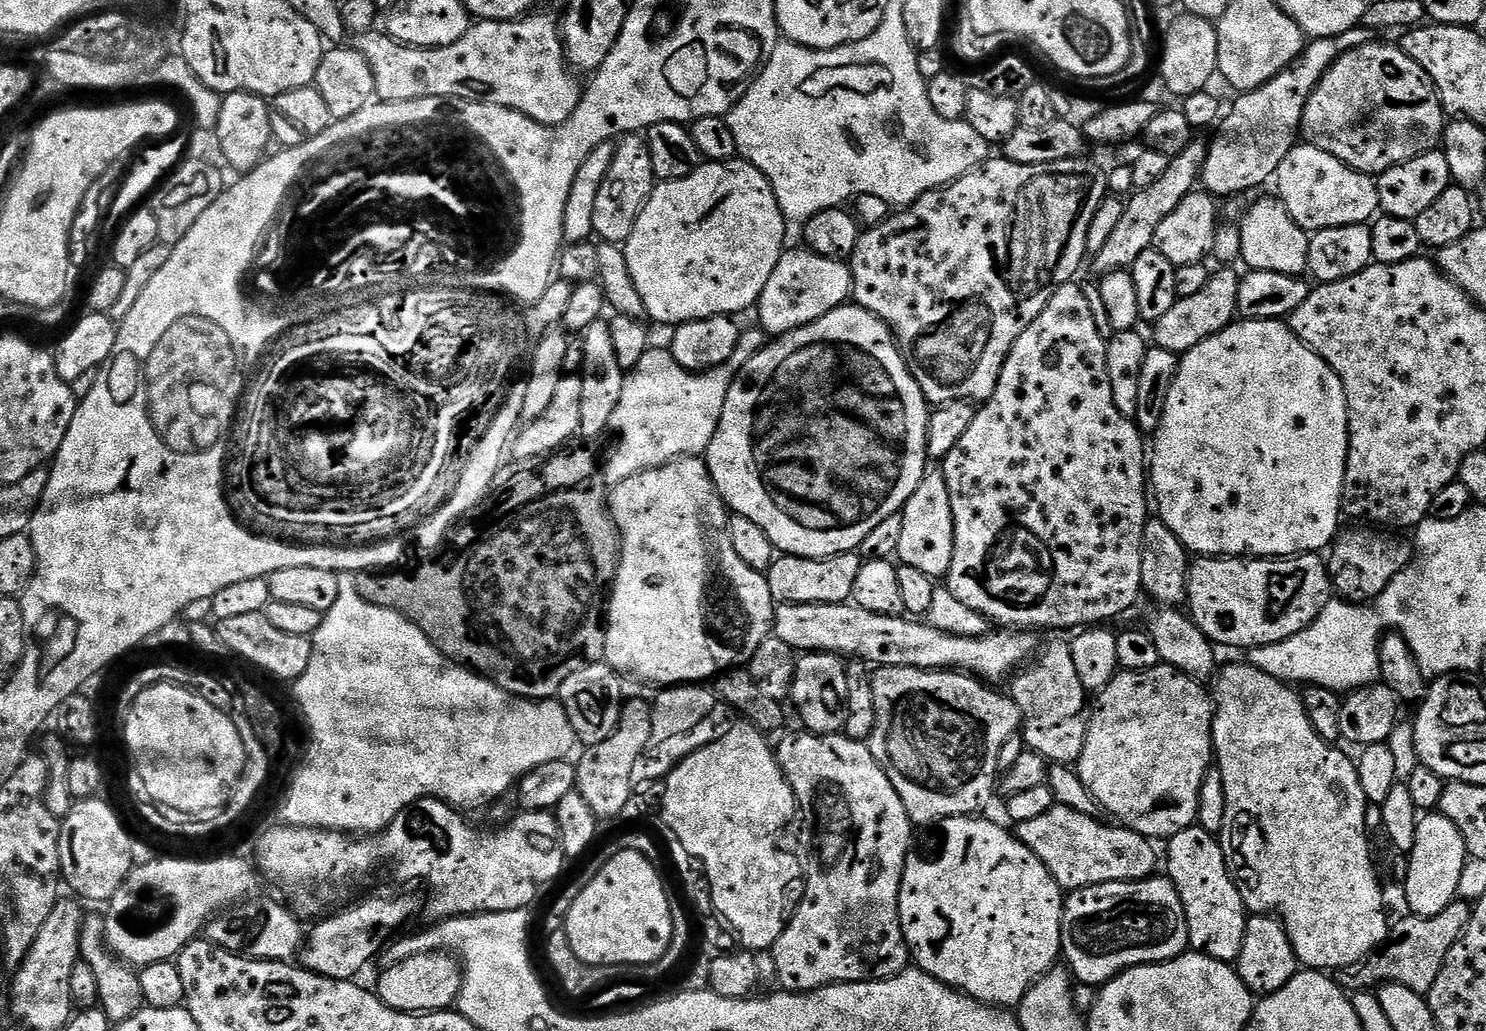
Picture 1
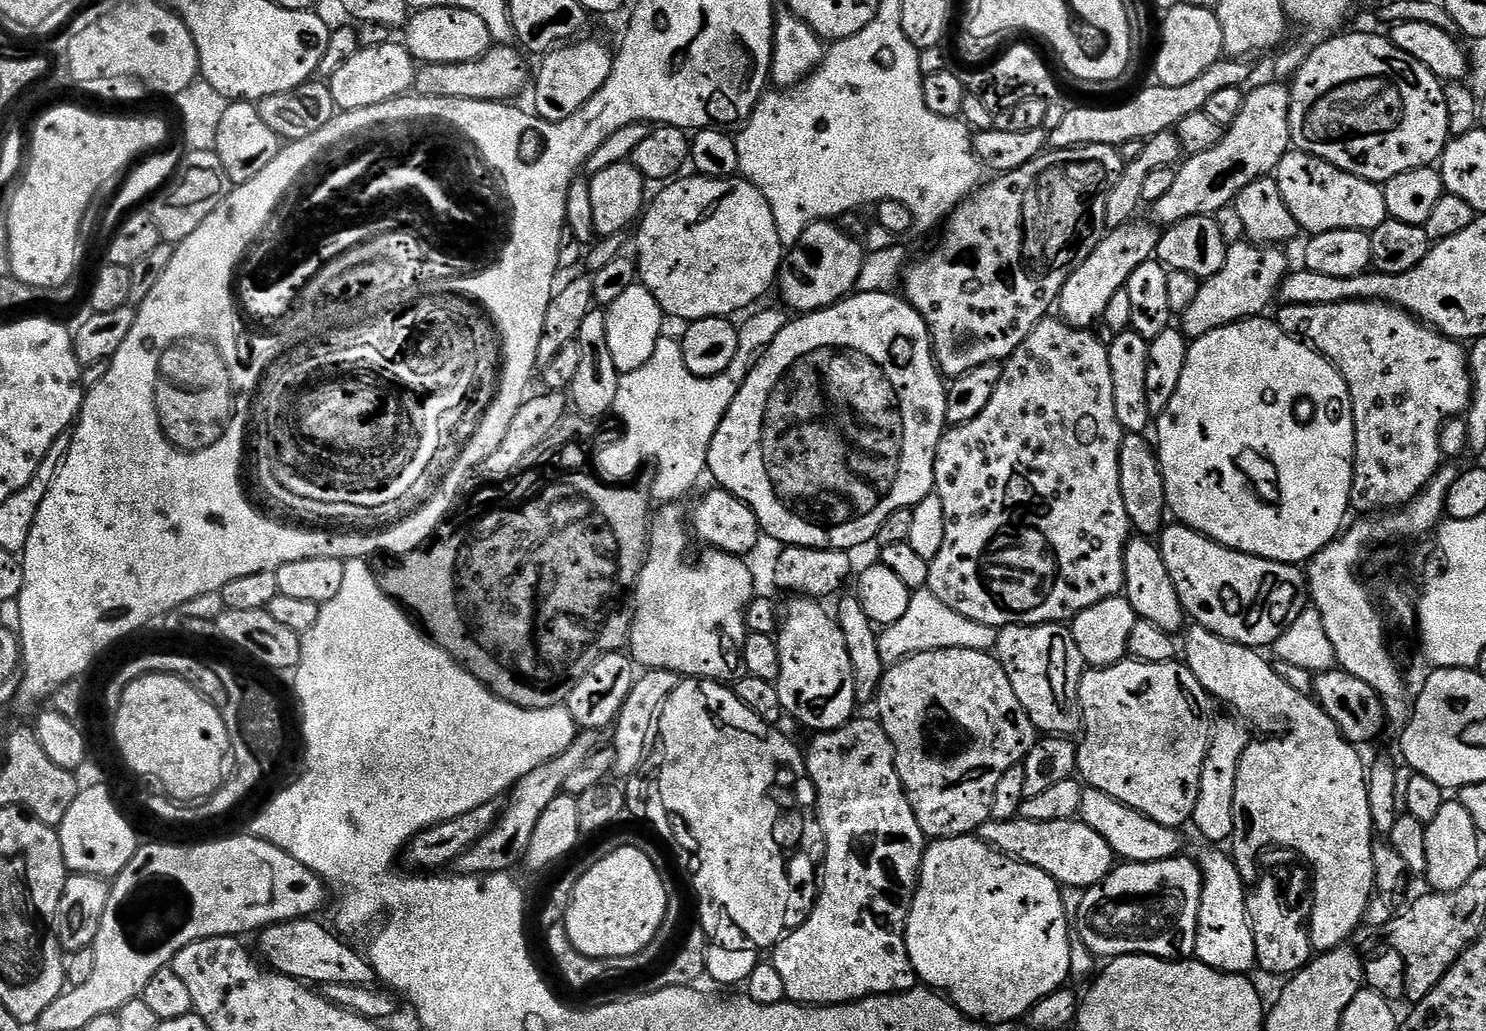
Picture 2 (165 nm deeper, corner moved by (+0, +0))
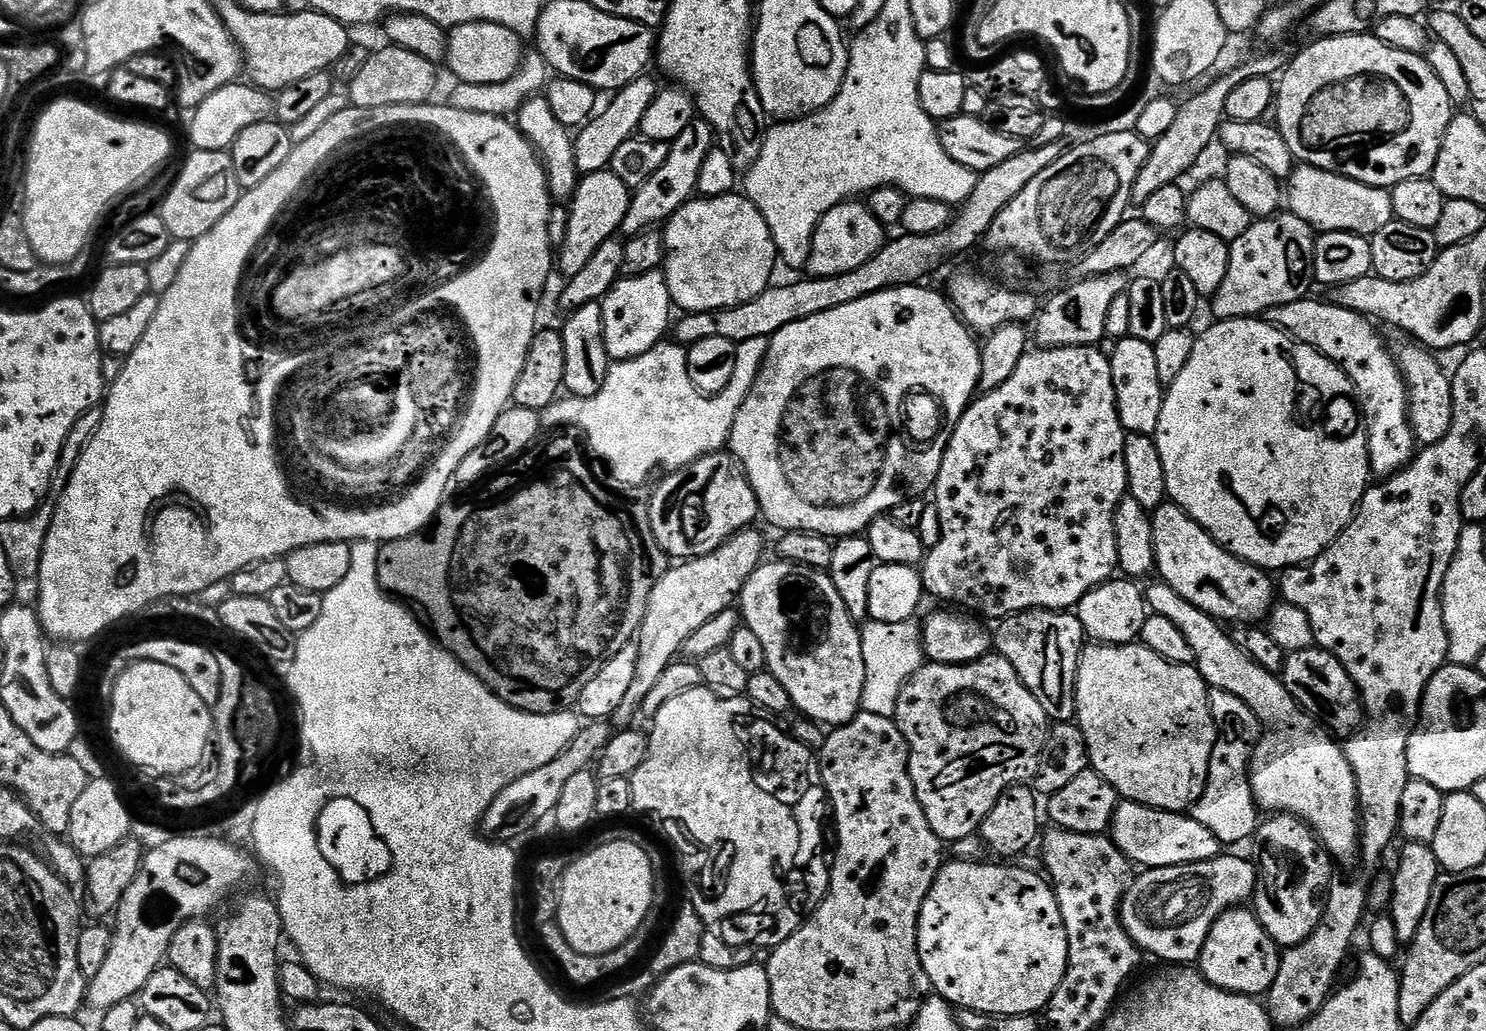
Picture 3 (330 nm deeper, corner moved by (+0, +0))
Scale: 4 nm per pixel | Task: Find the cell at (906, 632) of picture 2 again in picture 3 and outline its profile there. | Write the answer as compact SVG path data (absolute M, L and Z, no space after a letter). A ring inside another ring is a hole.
M869 619L860 628L860 637L862 638L862 662L866 662L866 682L860 707L870 714L893 718L904 683L926 663L924 633L921 625L915 619L906 622L878 622Z

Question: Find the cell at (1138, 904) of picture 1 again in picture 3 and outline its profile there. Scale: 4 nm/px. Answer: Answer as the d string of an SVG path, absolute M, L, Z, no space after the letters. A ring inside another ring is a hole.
M1221 854L1203 860L1202 862L1194 862L1193 864L1179 864L1178 866L1170 866L1169 868L1150 868L1139 873L1135 879L1125 887L1124 896L1120 899L1120 921L1126 930L1126 934L1130 934L1130 938L1140 947L1141 953L1152 956L1157 956L1160 960L1165 960L1163 963L1168 966L1192 966L1200 959L1200 951L1206 942L1206 938L1210 934L1210 926L1222 913L1227 912L1228 909L1237 906L1244 906L1255 897L1256 894L1256 865L1251 859L1243 860L1240 856L1227 856Z

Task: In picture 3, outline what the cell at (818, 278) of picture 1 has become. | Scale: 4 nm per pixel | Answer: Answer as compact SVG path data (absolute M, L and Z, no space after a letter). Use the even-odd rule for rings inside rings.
M845 202L834 206L818 222L816 233L812 236L810 258L806 265L809 277L833 276L834 274L850 274L850 270L858 270L886 243L886 229L870 214L867 203Z

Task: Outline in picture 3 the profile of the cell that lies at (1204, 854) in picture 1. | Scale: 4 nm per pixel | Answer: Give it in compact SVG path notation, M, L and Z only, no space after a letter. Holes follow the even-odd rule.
M1244 906L1228 909L1210 926L1210 934L1200 951L1198 971L1214 986L1240 996L1263 997L1278 978L1281 949L1258 922L1255 911Z

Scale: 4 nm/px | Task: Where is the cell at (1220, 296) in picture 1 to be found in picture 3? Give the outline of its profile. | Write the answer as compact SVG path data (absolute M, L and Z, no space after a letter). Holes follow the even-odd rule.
M1290 210L1281 211L1271 218L1257 219L1242 234L1242 238L1231 241L1228 253L1230 266L1226 266L1226 278L1222 278L1222 286L1218 286L1215 296L1211 297L1212 312L1217 321L1247 320L1263 317L1272 308L1286 306L1290 302L1298 302L1309 295L1314 288L1314 250L1316 236L1314 229L1302 218L1298 218Z

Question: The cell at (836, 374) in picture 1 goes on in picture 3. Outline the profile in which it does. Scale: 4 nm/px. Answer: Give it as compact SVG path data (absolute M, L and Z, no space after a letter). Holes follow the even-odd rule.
M905 284L884 288L854 302L846 302L846 306L790 322L790 326L782 326L782 330L769 339L768 352L753 388L734 418L730 451L744 466L750 486L758 498L760 516L780 528L781 533L813 532L829 538L855 536L867 530L878 517L891 513L899 504L923 497L923 492L935 485L952 431L980 387L980 344L972 329L956 315L952 301L943 291L920 287L924 286Z

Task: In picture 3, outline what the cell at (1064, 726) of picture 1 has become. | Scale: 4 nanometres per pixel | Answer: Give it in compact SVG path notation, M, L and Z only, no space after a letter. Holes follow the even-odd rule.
M1068 610L1016 612L994 628L994 648L1014 666L1018 678L1038 698L1049 721L1072 722L1076 718L1076 671L1086 637L1079 615Z

